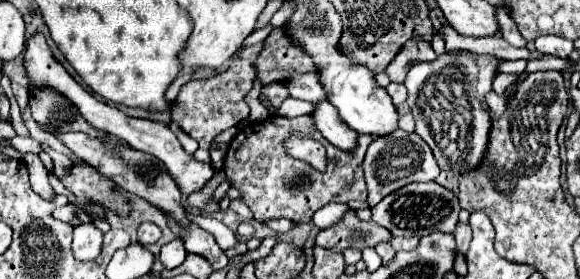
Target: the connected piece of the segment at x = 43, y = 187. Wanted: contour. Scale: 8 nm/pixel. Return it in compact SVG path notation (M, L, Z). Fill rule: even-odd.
M26 154L23 156L23 162L29 172L29 180L34 192L42 196L44 199L51 199L55 192L48 180L48 172L36 154Z

